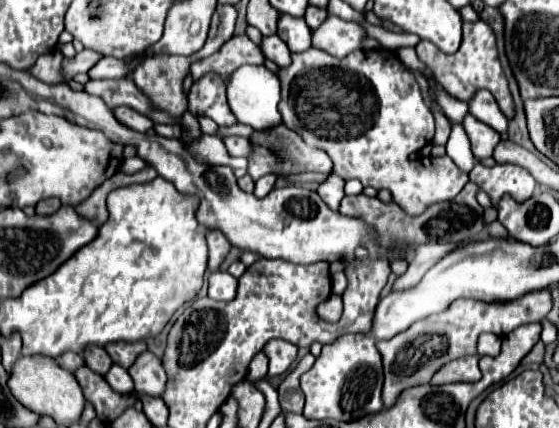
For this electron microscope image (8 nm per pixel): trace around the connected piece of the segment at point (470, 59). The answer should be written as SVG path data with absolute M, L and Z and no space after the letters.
M475 21L475 23L463 23L463 43L459 47L457 53L447 55L441 49L437 49L433 43L429 41L419 41L415 47L419 59L423 63L427 63L437 81L441 83L441 87L455 99L469 103L471 97L479 91L479 89L487 89L493 93L493 97L497 99L497 105L501 107L501 111L513 119L515 117L515 105L513 105L513 97L509 91L509 83L507 77L503 73L501 61L499 61L499 53L497 53L497 43L495 43L495 33L493 29L485 23L485 21Z

